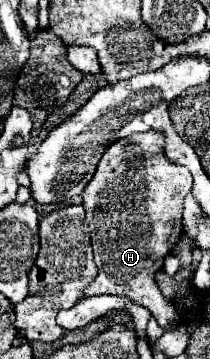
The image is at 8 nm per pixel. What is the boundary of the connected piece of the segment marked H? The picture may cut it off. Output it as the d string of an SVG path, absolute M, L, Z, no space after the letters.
M157 130L135 133L121 142L113 142L101 156L101 162L97 164L97 170L91 178L91 182L83 190L83 208L85 208L85 220L91 232L91 246L95 252L95 264L99 268L97 278L85 288L85 296L95 294L117 294L127 296L133 302L145 306L157 322L171 330L177 326L177 310L163 298L159 292L153 276L163 266L163 258L173 250L175 242L183 234L183 200L191 192L193 178L185 166L177 162L169 162L165 158L165 138Z

